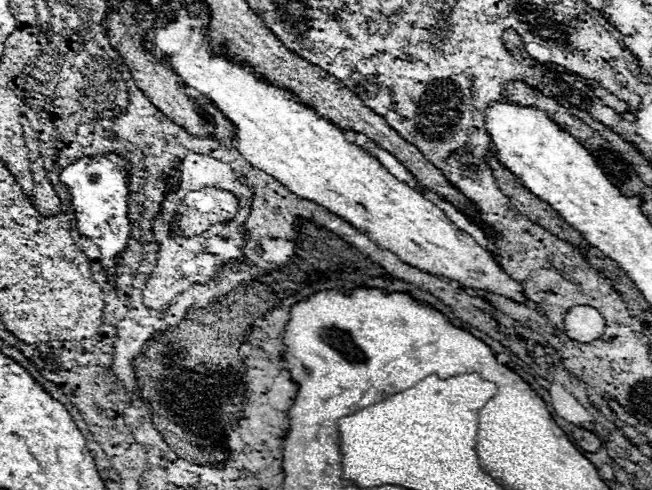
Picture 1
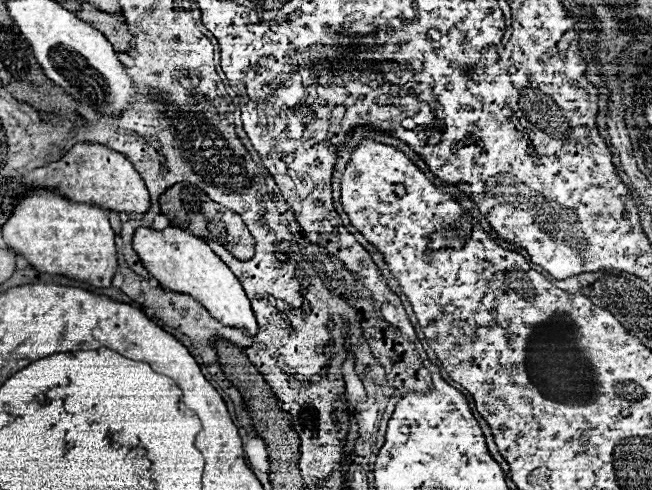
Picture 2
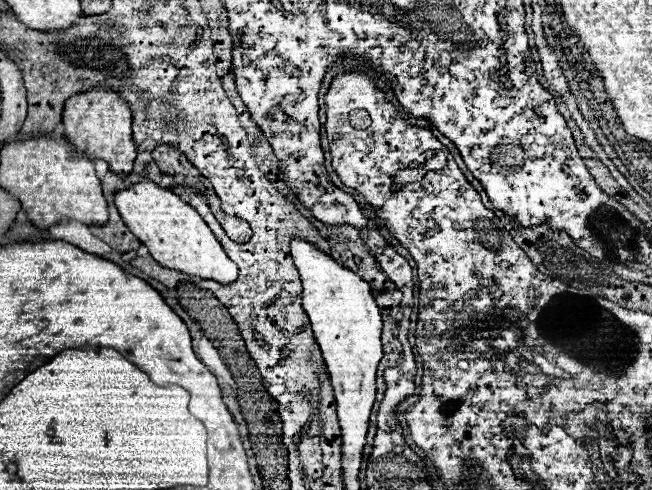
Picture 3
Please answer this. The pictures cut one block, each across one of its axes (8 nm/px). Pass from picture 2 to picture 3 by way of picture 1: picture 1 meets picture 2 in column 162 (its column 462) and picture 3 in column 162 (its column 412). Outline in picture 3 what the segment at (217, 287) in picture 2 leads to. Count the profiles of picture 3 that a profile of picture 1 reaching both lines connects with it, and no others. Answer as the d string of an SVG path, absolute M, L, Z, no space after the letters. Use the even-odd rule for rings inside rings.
M140 182L128 190L120 190L114 196L116 208L136 238L150 250L152 258L164 266L178 270L188 276L202 280L214 280L220 284L234 284L238 278L236 264L226 256L220 242L214 238L212 230L200 218L200 214L172 190L160 188L154 182Z

